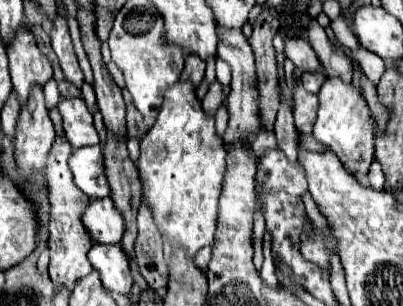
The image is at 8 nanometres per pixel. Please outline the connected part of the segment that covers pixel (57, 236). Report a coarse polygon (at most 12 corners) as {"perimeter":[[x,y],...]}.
{"perimeter":[[57,138],[47,160],[49,276],[73,288],[93,268],[79,222],[89,198]]}

